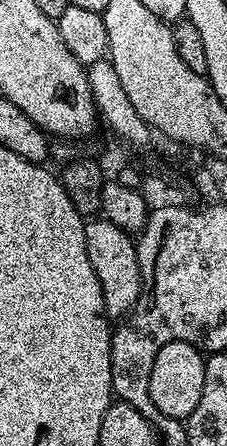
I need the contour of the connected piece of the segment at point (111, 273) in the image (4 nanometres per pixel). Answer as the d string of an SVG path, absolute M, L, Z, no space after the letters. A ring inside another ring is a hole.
M94 216L86 222L84 244L88 248L88 260L92 260L92 272L96 272L96 280L100 280L107 318L125 319L142 294L142 273L135 239L106 218Z

